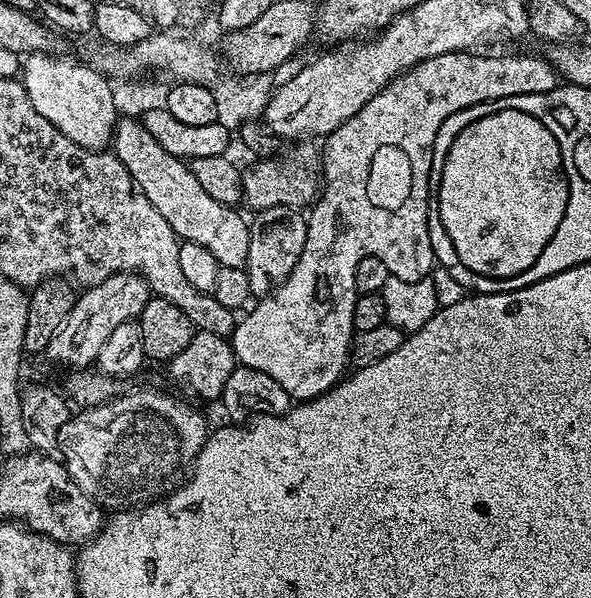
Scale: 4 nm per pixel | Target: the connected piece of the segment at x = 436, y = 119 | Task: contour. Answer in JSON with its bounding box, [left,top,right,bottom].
[232,51,560,402]

